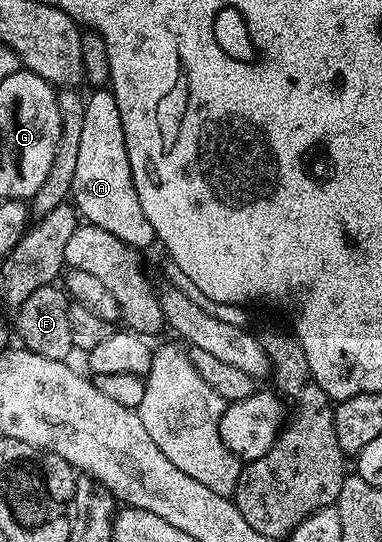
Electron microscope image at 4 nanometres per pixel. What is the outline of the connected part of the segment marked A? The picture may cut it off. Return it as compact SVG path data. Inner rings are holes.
M95 90L90 93L85 110L85 127L81 130L81 150L77 154L77 174L73 178L73 204L80 217L88 224L95 224L101 230L109 230L117 238L136 250L144 250L156 243L153 226L141 210L141 198L133 186L133 170L129 166L129 154L125 150L125 130L121 126L121 110L117 110L117 98L109 90Z

